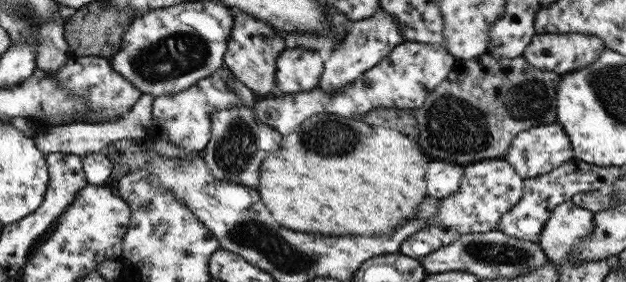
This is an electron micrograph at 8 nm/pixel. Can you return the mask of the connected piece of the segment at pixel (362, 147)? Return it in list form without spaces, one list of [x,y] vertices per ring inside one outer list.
[[[318,113],[305,120],[301,124],[297,133],[289,133],[283,137],[283,145],[279,151],[275,151],[273,155],[269,155],[263,161],[263,177],[261,177],[261,185],[259,185],[259,197],[263,195],[265,207],[273,213],[273,217],[285,225],[287,229],[297,229],[303,233],[321,233],[321,235],[381,235],[387,233],[393,227],[403,225],[405,221],[411,221],[417,213],[417,207],[421,205],[421,201],[427,197],[427,189],[425,189],[425,171],[429,165],[429,159],[425,157],[425,153],[421,151],[421,147],[411,141],[407,135],[393,131],[393,128],[385,128],[383,126],[367,125],[362,119],[355,120],[353,118],[343,117],[337,114]]]

